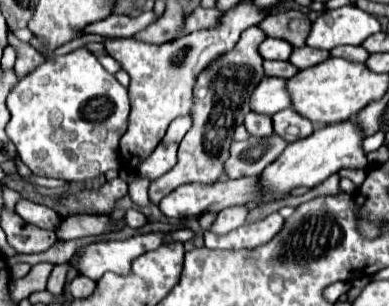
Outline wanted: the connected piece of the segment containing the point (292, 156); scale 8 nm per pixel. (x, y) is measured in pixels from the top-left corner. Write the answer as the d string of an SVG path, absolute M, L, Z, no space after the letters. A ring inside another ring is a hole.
M341 122L317 128L311 136L295 140L293 144L287 144L287 148L281 152L281 156L269 164L263 174L259 176L263 200L275 200L287 196L293 188L299 186L315 186L323 182L327 176L339 172L341 168L367 168L367 158L363 152L363 132L353 122ZM271 196L271 198L265 198Z

